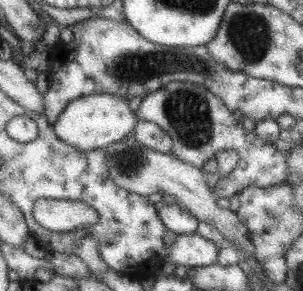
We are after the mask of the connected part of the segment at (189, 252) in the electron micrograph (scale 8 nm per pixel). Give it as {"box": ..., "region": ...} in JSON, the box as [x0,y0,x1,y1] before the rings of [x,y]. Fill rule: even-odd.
{"box":[168,231,218,268],"region":[[[197,231],[192,234],[178,234],[177,240],[168,248],[168,261],[186,268],[206,267],[217,263],[218,251],[215,243],[203,238]]]}

